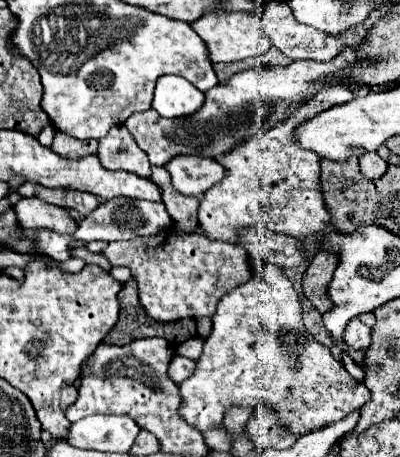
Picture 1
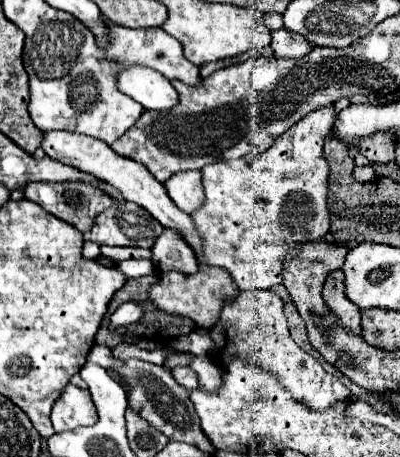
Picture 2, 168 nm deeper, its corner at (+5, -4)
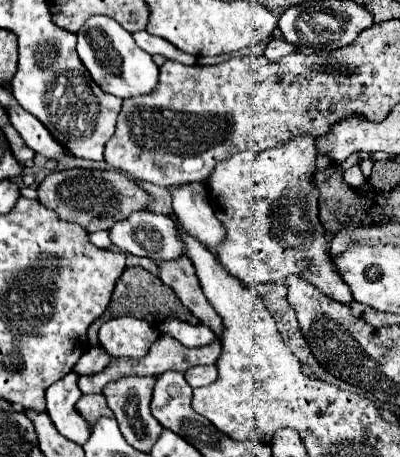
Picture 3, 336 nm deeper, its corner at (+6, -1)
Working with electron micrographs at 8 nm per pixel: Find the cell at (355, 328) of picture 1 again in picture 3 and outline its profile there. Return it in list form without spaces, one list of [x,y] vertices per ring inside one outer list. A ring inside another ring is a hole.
[[[294,136],[290,142],[252,158],[240,152],[216,164],[206,180],[214,214],[226,228],[216,256],[234,278],[246,284],[280,282],[288,274],[300,274],[328,298],[350,304],[352,292],[328,256],[318,216],[318,188],[314,184],[318,146],[314,140],[314,136]]]

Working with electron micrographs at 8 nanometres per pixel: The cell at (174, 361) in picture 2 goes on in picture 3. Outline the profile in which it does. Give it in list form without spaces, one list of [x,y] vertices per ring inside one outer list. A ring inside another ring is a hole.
[[[160,336],[148,350],[148,354],[144,358],[120,358],[112,364],[108,364],[102,372],[92,374],[92,376],[80,376],[78,386],[84,394],[100,394],[102,388],[114,380],[126,378],[126,376],[156,376],[162,374],[166,370],[176,370],[176,372],[186,372],[188,368],[196,366],[196,364],[216,364],[216,358],[220,354],[220,346],[204,346],[204,348],[186,348],[182,346],[178,340],[174,340],[172,336]]]

